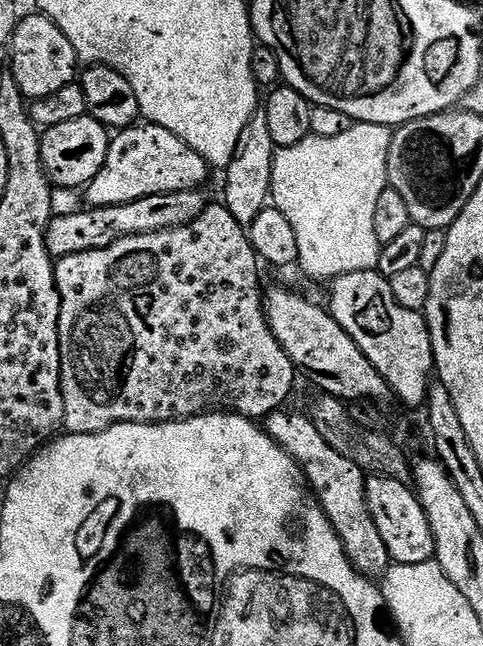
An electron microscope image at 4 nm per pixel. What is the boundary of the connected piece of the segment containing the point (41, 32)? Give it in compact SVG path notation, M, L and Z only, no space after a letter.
M35 14L36 16L28 16L19 21L16 25L16 32L10 41L10 49L12 48L12 72L14 82L20 88L20 93L29 101L40 102L45 98L51 98L56 93L61 92L63 88L75 85L78 80L78 68L76 72L76 64L78 65L78 53L76 45L70 42L67 34L52 21L51 16L43 14Z

